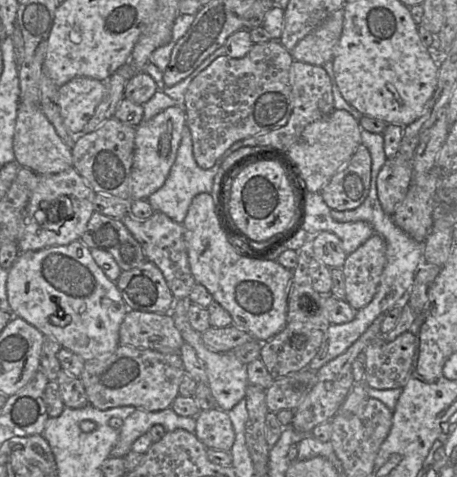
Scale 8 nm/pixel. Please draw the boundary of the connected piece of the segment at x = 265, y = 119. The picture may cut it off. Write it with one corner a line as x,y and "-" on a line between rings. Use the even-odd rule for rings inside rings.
279,40
255,43
243,58
218,57
190,83
183,108
192,135
193,156
200,168
212,168
235,142
287,124
292,113
293,62
291,51

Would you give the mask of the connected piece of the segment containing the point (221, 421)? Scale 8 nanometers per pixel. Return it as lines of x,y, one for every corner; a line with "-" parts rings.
218,408
197,414
195,435
207,449
218,451
230,452
235,441
228,413

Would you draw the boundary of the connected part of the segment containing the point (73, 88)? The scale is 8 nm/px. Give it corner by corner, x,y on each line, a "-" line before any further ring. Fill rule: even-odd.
75,77
58,88
58,103
63,123
68,132
77,137
106,93
106,82

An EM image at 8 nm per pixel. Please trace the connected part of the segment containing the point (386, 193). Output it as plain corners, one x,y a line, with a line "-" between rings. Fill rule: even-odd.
398,155
387,159
377,178
377,194
383,211
393,216
412,182
412,161

